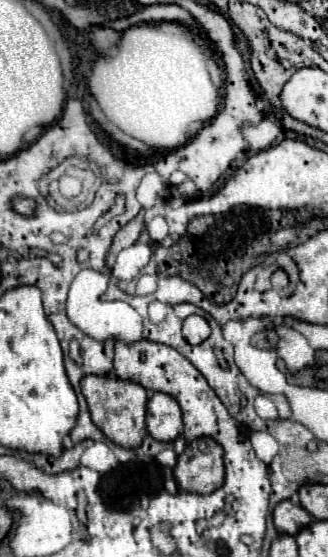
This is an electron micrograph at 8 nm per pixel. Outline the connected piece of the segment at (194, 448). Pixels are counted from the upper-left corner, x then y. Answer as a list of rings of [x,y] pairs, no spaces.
[[[209,436],[191,440],[179,454],[173,472],[177,486],[185,492],[209,494],[217,490],[225,478],[221,444]]]

